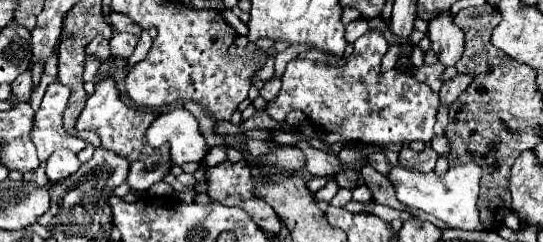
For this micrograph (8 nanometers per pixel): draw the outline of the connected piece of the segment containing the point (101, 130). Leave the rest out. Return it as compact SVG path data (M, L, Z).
M111 76L103 78L97 86L95 86L95 92L93 96L89 96L79 120L77 120L77 128L85 128L85 130L93 130L99 134L101 138L101 148L105 150L111 150L123 158L127 158L129 162L135 160L135 150L139 152L139 160L143 160L145 156L141 154L143 148L145 148L145 142L143 142L143 136L145 136L145 130L147 126L155 120L157 116L153 112L145 112L145 110L135 110L135 108L129 108L121 98L119 98L119 92L115 88L115 82Z

